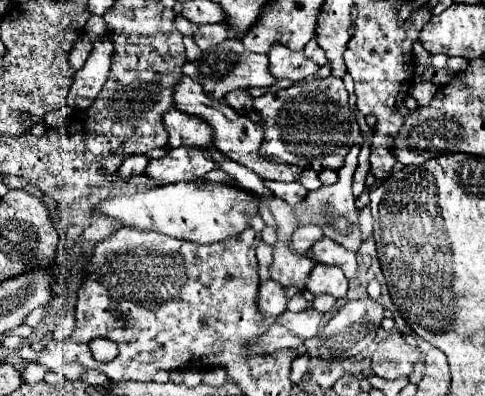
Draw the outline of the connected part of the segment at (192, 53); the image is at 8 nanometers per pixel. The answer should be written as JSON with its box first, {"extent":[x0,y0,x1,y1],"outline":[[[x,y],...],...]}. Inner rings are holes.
{"extent":[183,35,202,61],"outline":[[[185,35],[183,37],[183,43],[186,48],[187,61],[195,61],[201,55],[202,51],[193,41],[192,35]]]}

